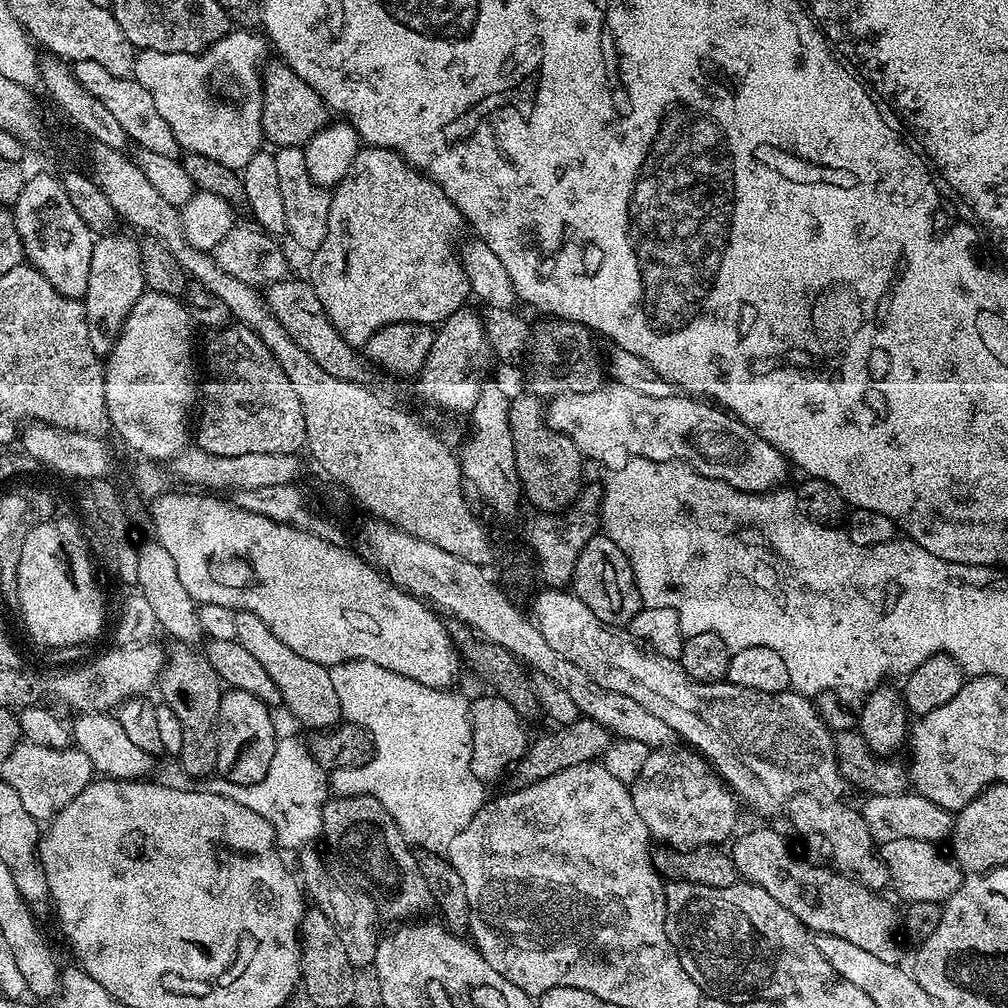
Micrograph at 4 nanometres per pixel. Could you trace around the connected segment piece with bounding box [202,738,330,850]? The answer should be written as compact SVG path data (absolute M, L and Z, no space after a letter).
M277 739L274 758L270 758L270 770L266 778L257 784L230 784L223 778L208 778L203 781L203 791L242 802L246 810L262 814L276 831L276 842L281 849L299 850L321 839L322 810L324 803L330 799L328 792L329 773L320 767L308 750L307 743L299 744L296 740Z

